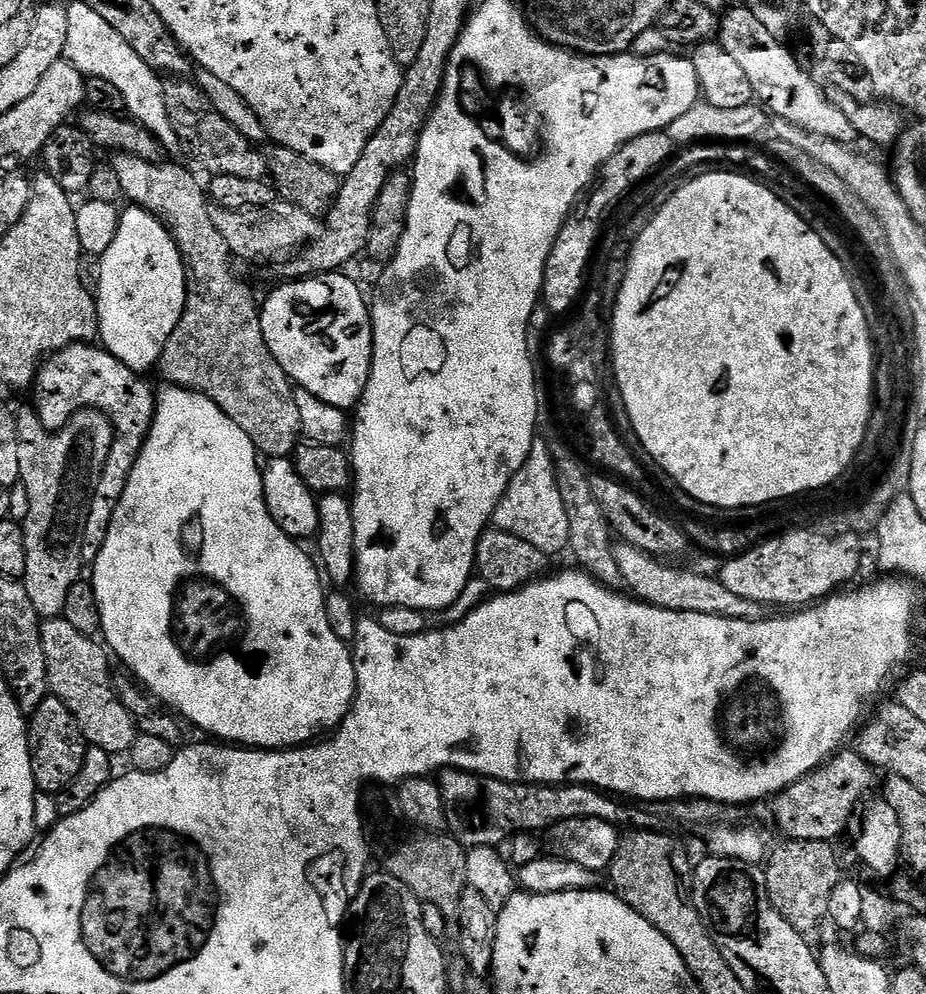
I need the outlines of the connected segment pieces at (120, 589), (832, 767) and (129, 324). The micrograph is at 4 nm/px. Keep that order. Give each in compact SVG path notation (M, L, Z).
M175 386L165 389L164 393L159 393L152 429L149 430L146 442L132 464L124 492L112 512L106 542L102 542L102 550L90 568L90 583L94 594L98 596L100 632L105 640L103 643L110 649L111 655L115 659L117 656L133 672L131 675L159 703L177 717L185 721L188 719L194 727L209 732L212 735L209 737L249 750L287 750L307 745L321 734L339 728L340 723L348 717L348 711L356 698L352 653L342 637L334 634L328 621L325 581L322 579L321 569L317 561L311 555L308 557L296 545L299 543L293 537L287 536L274 522L264 501L262 464L254 442L250 442L250 434L246 434L246 430L242 430L238 422L234 422L234 418L226 415L201 392Z
M837 750L810 774L771 797L772 816L789 840L836 842L849 831L852 814L876 784L877 773L854 750Z
M128 206L120 213L118 234L114 234L114 242L110 242L110 250L99 257L98 279L94 284L96 309L100 315L99 339L103 347L114 358L118 358L127 368L135 372L147 373L147 368L159 365L160 356L168 336L174 334L174 326L184 313L186 294L188 293L188 273L184 270L184 259L180 257L178 246L174 238L146 210L135 206Z

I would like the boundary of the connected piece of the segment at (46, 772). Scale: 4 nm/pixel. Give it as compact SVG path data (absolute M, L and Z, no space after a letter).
M47 695L37 708L31 709L28 725L28 749L32 755L34 782L41 792L61 792L82 768L86 741L74 714L54 695Z

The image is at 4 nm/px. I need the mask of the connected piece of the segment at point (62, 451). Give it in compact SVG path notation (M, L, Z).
M97 408L76 412L56 431L45 429L32 410L17 415L15 422L19 441L19 483L29 498L29 514L22 521L26 542L26 570L22 583L36 615L56 618L63 613L70 586L82 579L82 521L112 449L112 423Z

